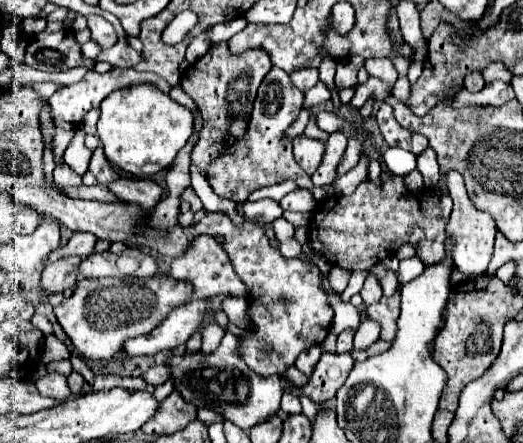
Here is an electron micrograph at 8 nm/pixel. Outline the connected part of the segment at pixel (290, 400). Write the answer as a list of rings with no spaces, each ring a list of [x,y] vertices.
[[[285,392],[283,400],[281,400],[281,410],[287,412],[287,414],[301,414],[301,404],[299,404],[299,398],[291,392]]]

